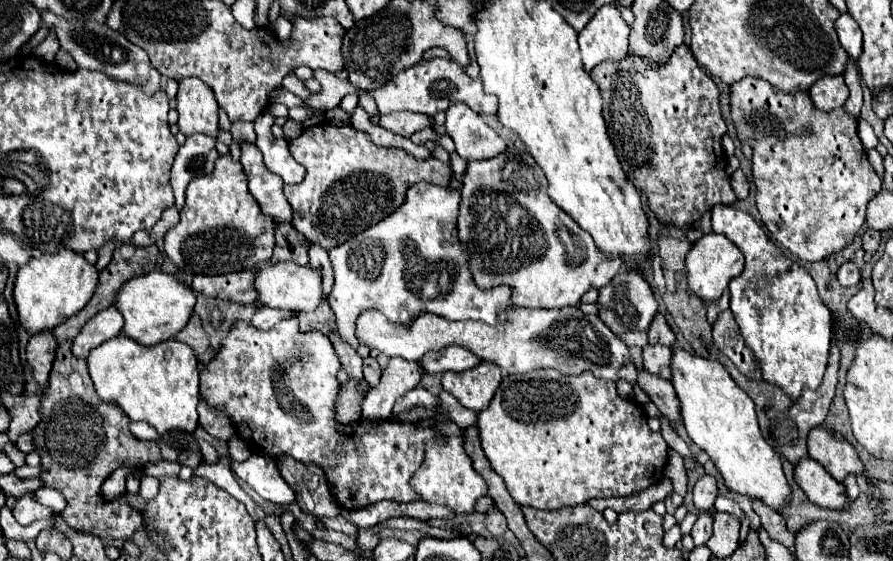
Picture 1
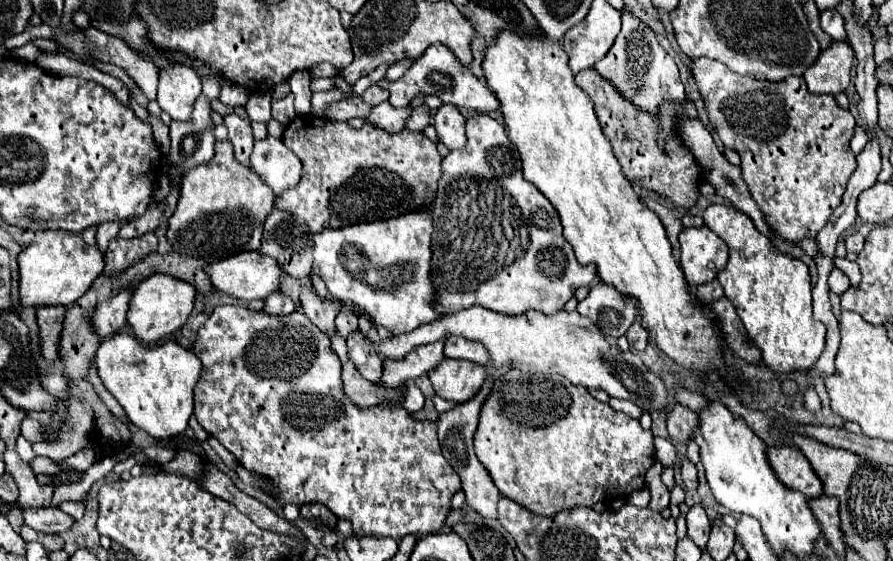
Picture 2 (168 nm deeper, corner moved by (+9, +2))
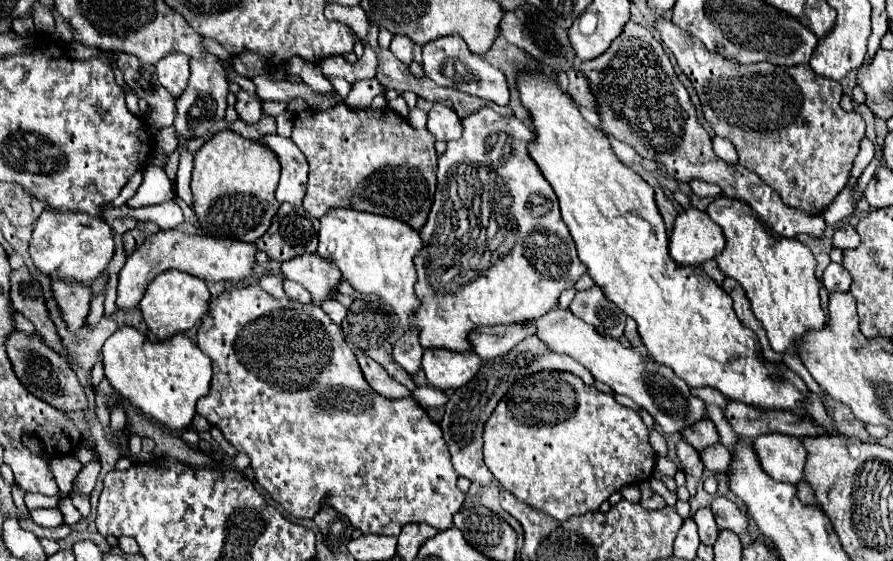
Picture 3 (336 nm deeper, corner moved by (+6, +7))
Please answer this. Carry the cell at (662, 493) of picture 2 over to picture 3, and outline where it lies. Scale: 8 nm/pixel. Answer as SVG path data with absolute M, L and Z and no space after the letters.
M648 482L640 484L640 490L642 490L642 500L640 500L640 504L642 504L644 508L648 508L648 510L660 510L660 508L666 506L664 498L662 498L660 494L652 492L650 486L648 486Z

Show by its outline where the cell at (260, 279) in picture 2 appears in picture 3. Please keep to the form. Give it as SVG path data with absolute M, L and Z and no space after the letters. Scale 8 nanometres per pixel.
M160 230L158 234L144 240L140 248L136 248L118 278L118 298L116 308L136 308L148 288L148 284L166 270L182 270L206 282L240 282L254 272L258 248L254 244L228 240L228 238L208 238L208 236L188 236L180 230Z

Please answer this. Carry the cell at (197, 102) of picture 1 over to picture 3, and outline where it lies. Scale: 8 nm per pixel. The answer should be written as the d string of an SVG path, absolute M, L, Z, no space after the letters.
M168 54L160 64L156 64L158 80L160 84L174 96L178 98L180 92L184 92L184 86L188 86L188 76L190 76L190 58L184 54Z

